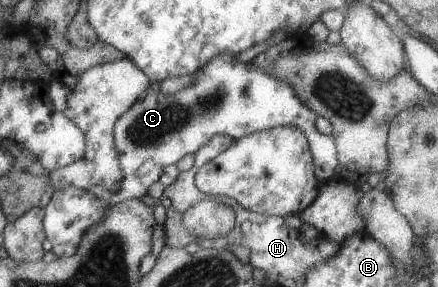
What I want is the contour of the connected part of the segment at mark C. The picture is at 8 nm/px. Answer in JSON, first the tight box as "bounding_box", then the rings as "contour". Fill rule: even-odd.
{"bounding_box":[86,51,342,206],"contour":[[[228,51],[212,57],[195,72],[198,79],[194,79],[192,85],[171,95],[152,91],[120,114],[112,129],[120,167],[120,185],[116,185],[116,189],[94,185],[86,188],[90,195],[110,206],[139,199],[147,194],[149,185],[160,177],[164,167],[172,166],[188,153],[194,153],[212,135],[218,133],[239,140],[250,133],[285,125],[297,127],[306,136],[318,183],[323,184],[342,174],[334,137],[316,130],[314,120],[317,115],[296,97],[296,91],[286,81],[278,81],[276,77],[252,67],[249,62],[236,61],[236,54]]]}

